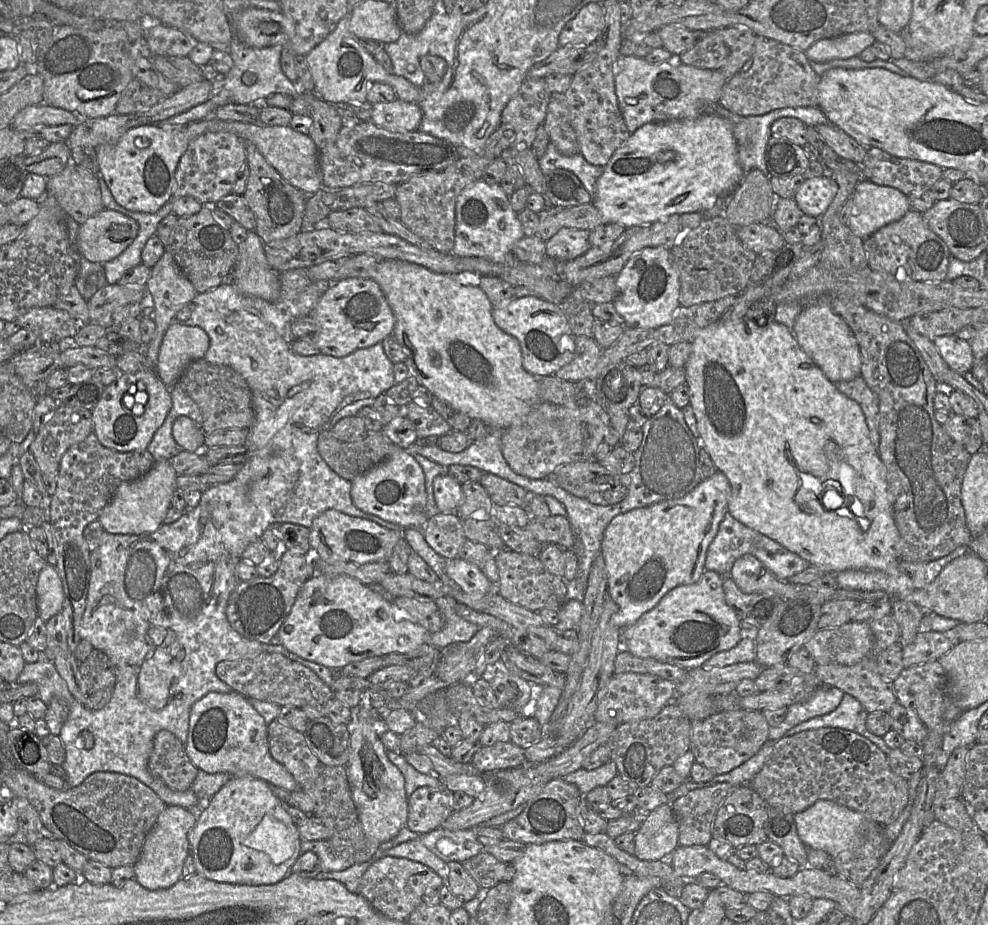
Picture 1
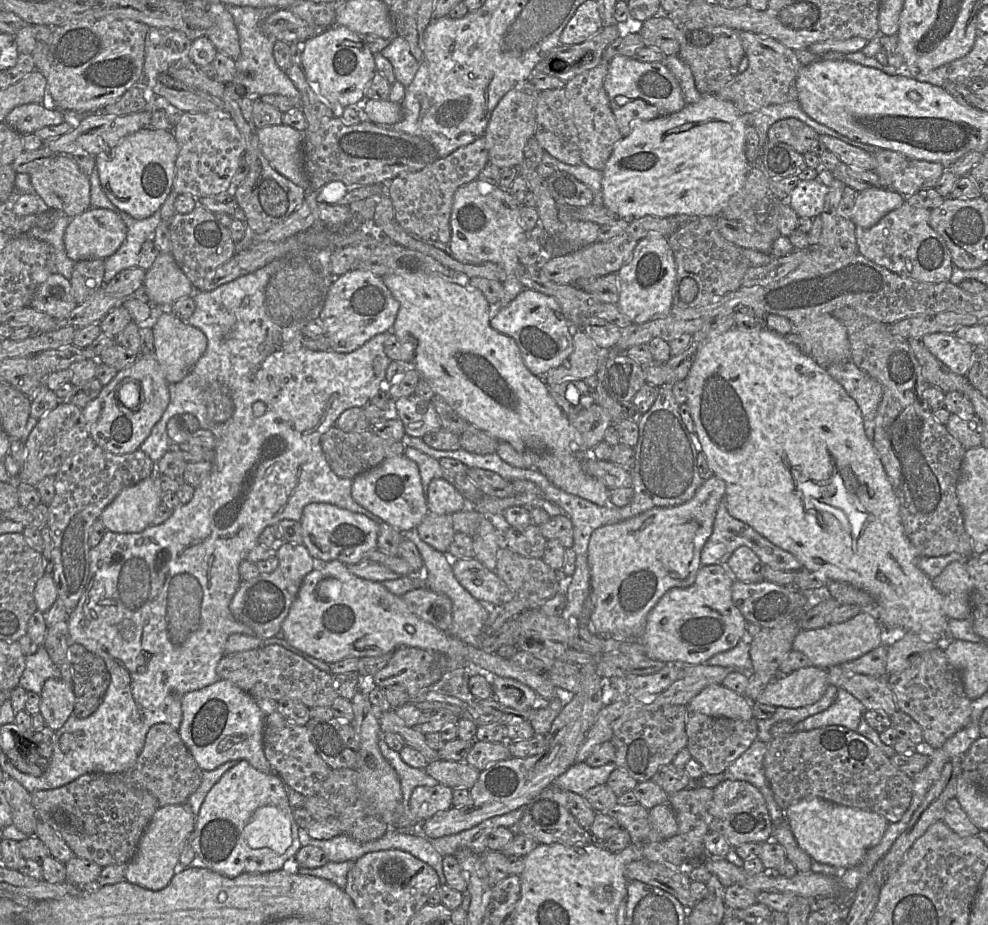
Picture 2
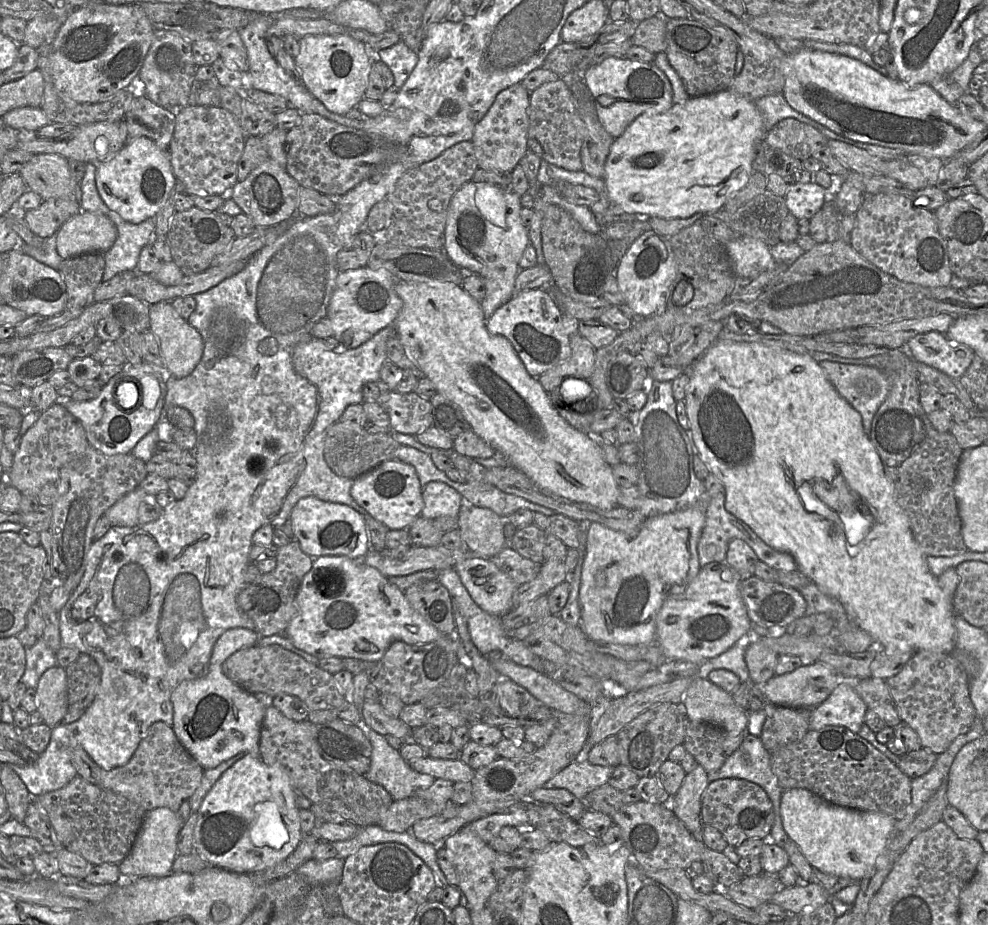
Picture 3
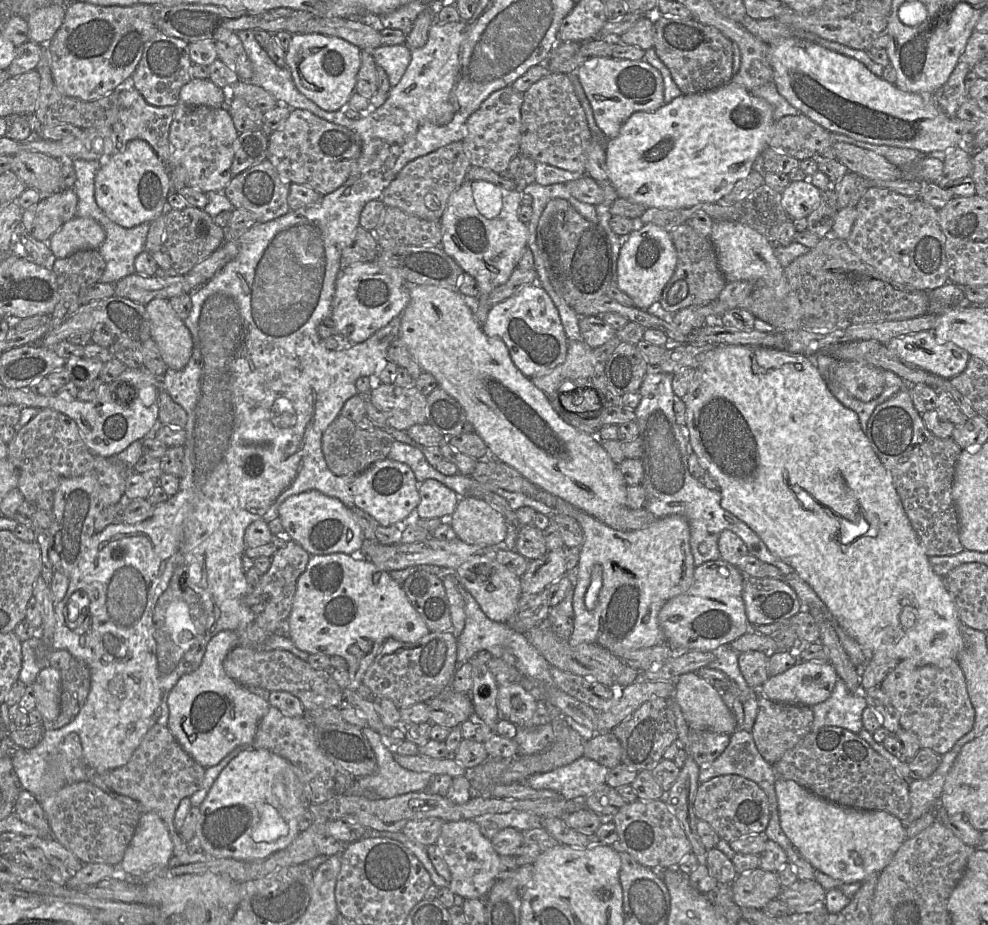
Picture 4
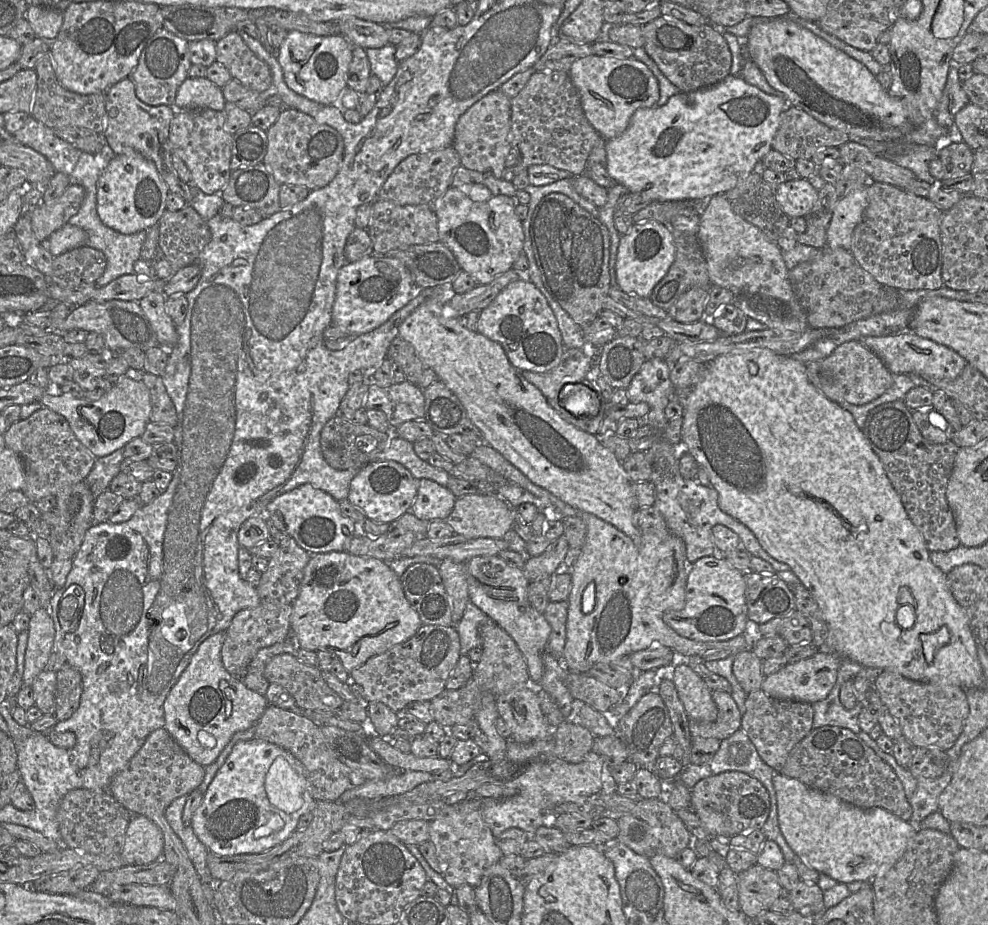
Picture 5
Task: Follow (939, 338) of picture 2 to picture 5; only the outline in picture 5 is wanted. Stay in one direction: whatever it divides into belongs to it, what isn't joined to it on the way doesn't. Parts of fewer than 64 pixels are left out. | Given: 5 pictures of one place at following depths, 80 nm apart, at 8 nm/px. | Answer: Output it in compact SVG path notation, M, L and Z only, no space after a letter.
M911 331L885 336L866 336L859 340L871 349L892 374L918 374L937 379L956 379L967 361L951 348L923 338Z

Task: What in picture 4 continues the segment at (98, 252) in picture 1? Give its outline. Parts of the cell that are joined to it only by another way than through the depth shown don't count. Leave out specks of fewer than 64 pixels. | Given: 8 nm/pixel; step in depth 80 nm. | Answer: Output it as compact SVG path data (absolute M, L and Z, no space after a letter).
M75 217L51 236L48 247L56 258L65 258L81 250L98 250L105 237L103 227L94 219Z

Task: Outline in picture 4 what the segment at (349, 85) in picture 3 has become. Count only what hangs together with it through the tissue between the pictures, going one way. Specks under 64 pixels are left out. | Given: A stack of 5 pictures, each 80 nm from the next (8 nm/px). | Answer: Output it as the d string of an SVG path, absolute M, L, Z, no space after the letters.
M317 33L293 34L285 53L285 64L298 91L321 109L332 112L345 107L355 92L360 54L359 47L339 37Z

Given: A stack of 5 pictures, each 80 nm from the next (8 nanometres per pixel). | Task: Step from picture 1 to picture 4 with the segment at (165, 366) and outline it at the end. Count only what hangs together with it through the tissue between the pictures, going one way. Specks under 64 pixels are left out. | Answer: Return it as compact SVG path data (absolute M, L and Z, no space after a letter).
M154 298L145 305L150 320L151 338L157 344L161 357L173 370L181 370L192 354L190 331L165 298Z

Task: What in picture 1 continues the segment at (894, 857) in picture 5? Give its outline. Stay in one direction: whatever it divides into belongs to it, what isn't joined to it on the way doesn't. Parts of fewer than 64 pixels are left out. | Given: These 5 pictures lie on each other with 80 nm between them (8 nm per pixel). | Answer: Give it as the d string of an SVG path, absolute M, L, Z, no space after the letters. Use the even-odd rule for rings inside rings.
M817 801L806 810L794 814L797 833L809 849L822 850L831 858L839 853L857 848L871 821L863 814L832 801ZM855 837L855 839L853 839Z

